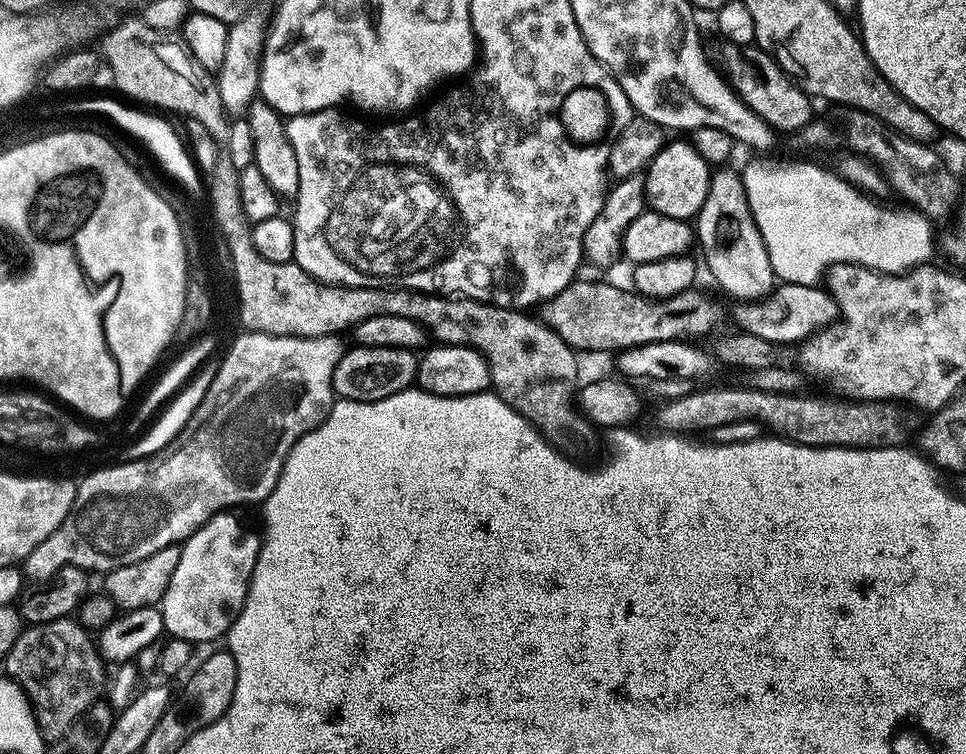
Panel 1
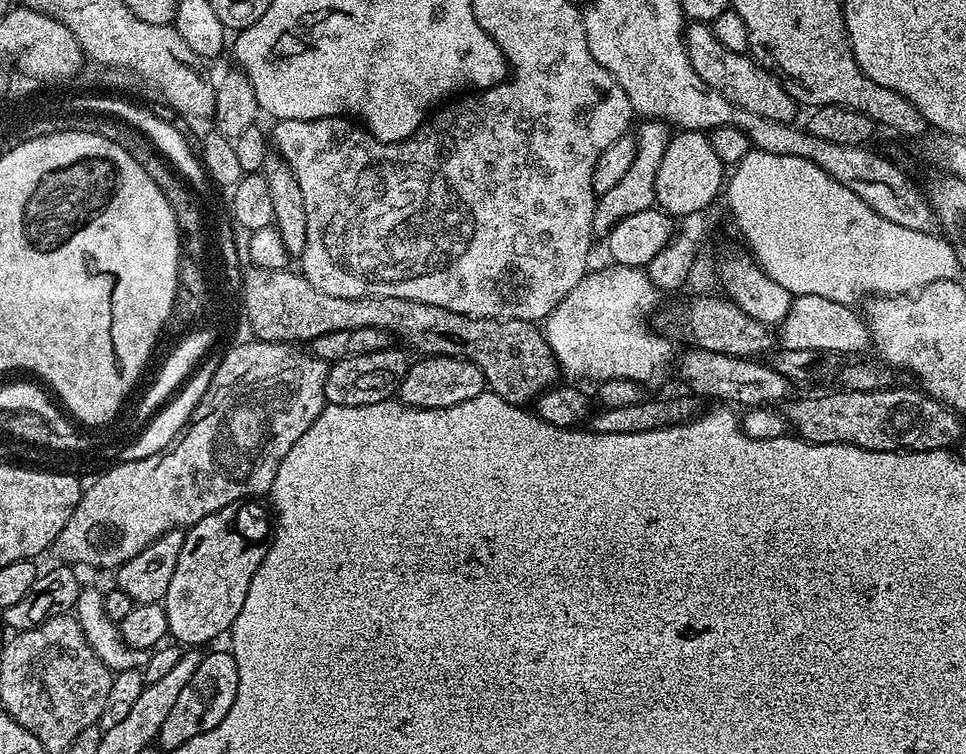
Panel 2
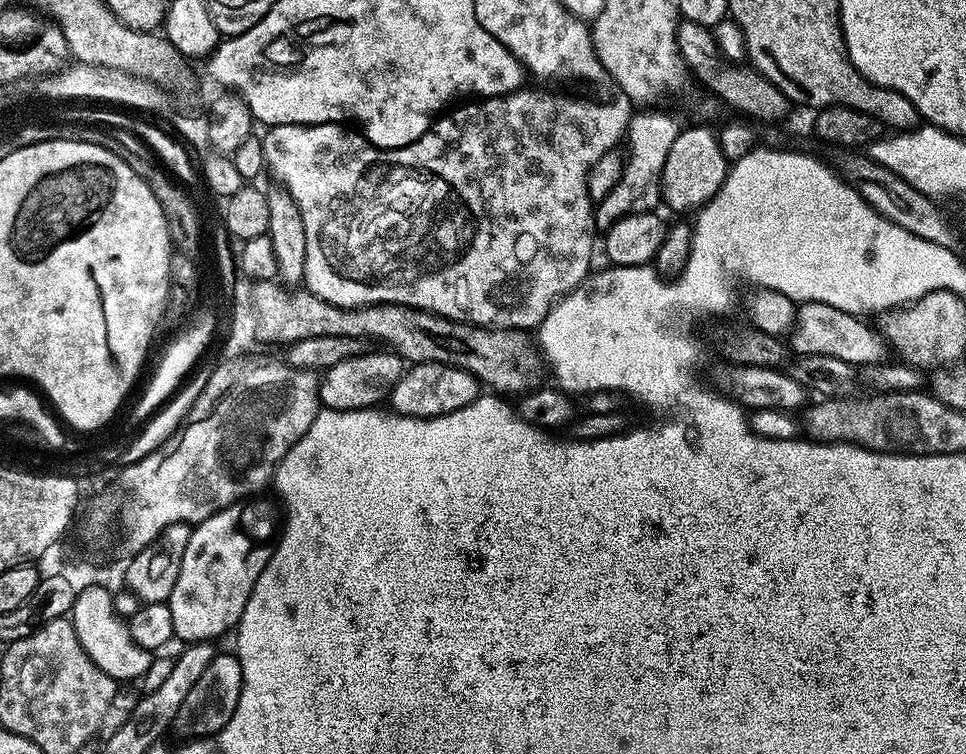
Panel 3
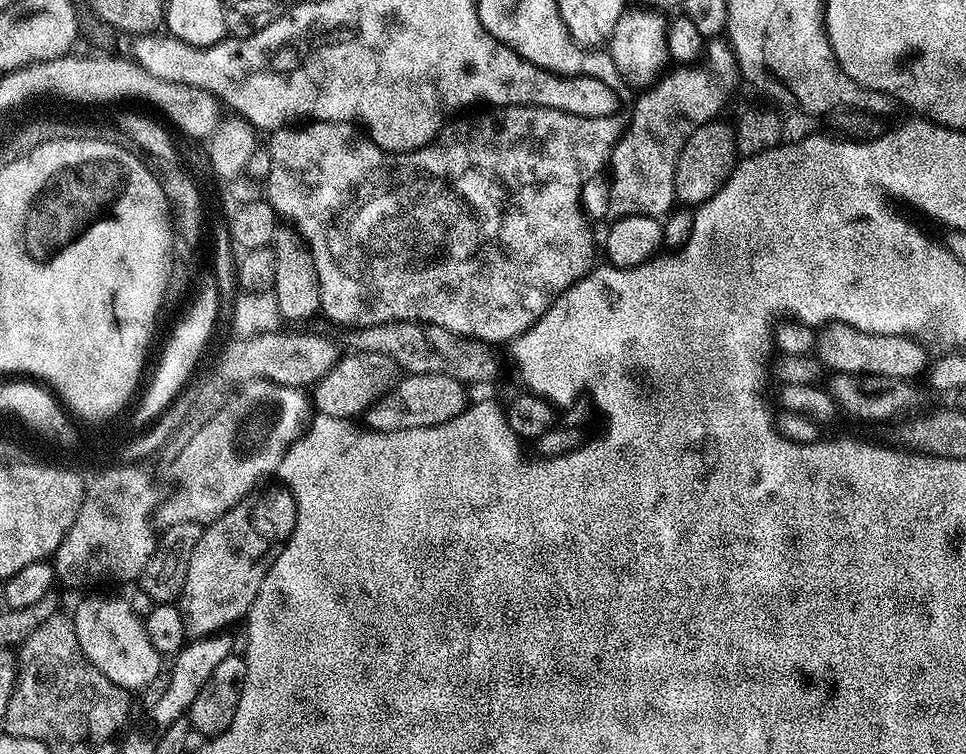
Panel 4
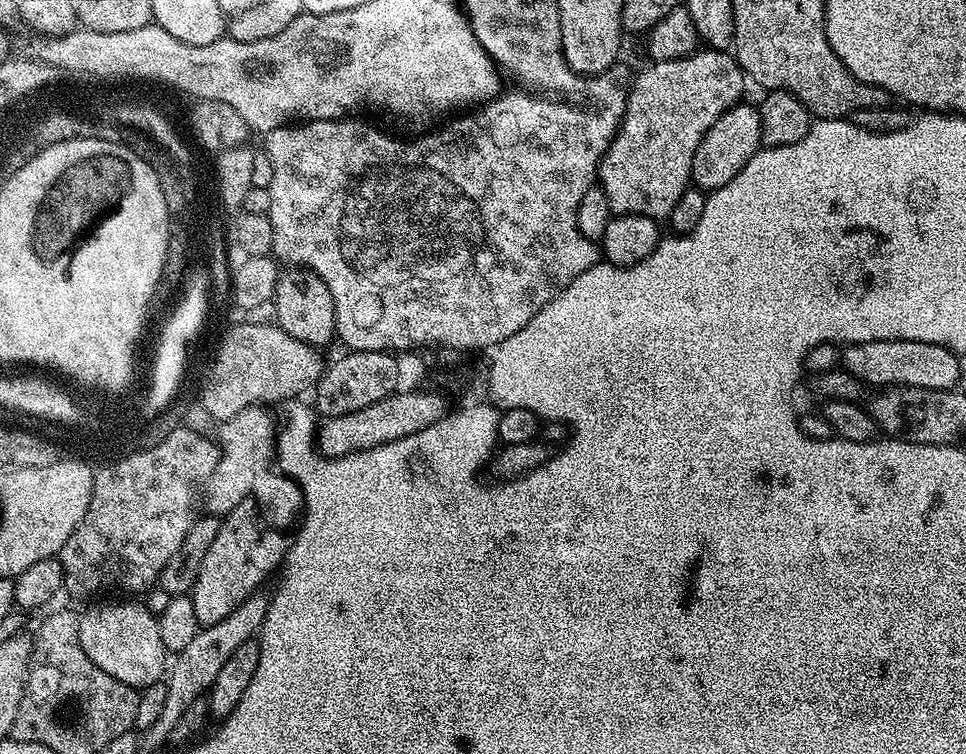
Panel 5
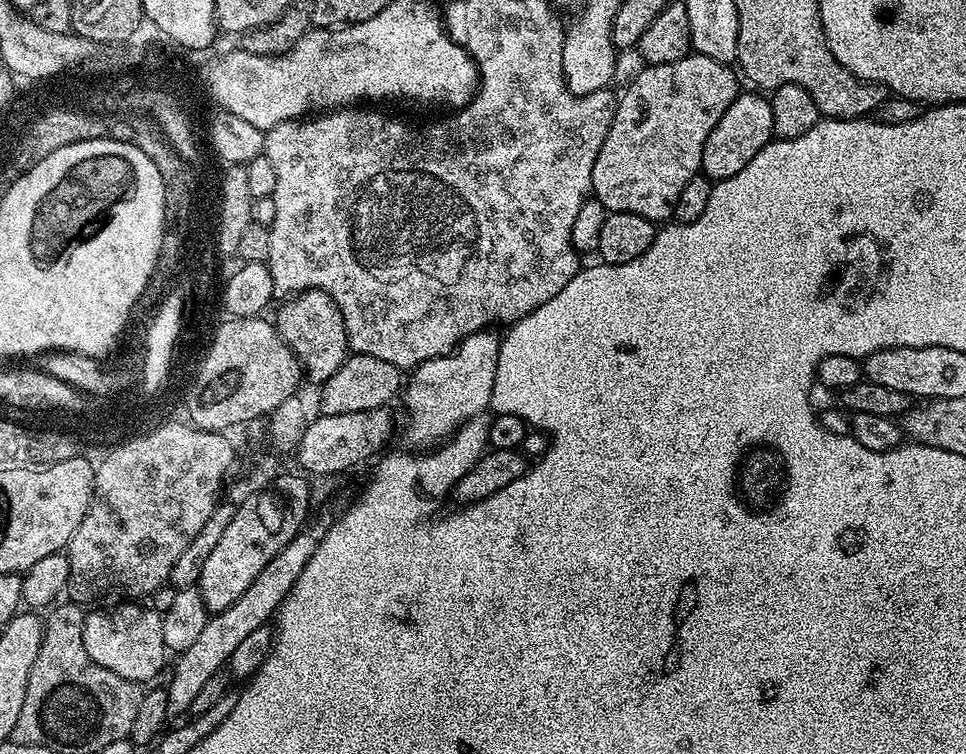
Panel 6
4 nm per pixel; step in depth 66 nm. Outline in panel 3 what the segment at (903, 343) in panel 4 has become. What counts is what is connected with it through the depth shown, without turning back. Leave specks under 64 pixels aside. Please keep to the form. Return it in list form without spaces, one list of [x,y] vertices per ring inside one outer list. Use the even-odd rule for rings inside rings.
[[[822,302],[800,304],[794,325],[796,337],[790,340],[790,348],[800,356],[829,356],[854,365],[878,364],[887,357],[884,355],[890,351],[890,344],[868,324],[871,323],[867,319],[852,316],[849,312],[826,306]]]

